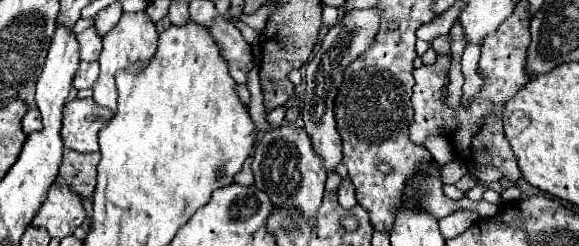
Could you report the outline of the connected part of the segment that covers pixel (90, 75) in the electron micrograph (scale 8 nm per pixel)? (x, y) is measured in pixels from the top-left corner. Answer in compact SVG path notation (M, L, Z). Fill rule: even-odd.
M82 61L80 63L80 69L78 69L76 77L74 77L74 87L76 89L92 89L92 85L98 79L98 73L100 73L98 61L92 61L92 63Z

